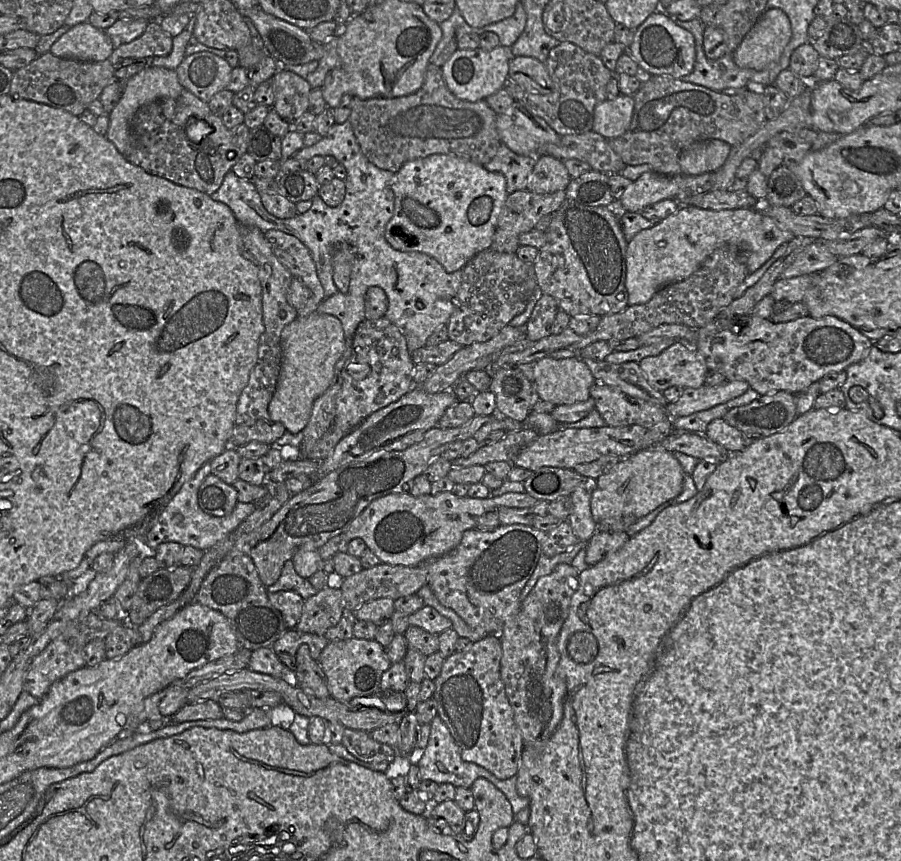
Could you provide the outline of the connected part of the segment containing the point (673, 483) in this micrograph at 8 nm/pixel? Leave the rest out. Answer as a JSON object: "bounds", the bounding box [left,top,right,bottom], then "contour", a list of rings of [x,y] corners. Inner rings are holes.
{"bounds":[590,448,684,525],"contour":[[[647,448],[621,458],[609,472],[597,478],[590,502],[592,517],[598,525],[608,518],[634,516],[641,519],[681,493],[684,475],[674,453],[666,450]]]}

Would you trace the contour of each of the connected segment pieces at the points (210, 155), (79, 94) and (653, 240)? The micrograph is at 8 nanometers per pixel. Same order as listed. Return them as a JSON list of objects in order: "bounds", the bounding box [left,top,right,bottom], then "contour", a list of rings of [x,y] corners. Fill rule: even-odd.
[{"bounds":[127,89,250,195],"contour":[[[183,89],[176,100],[175,114],[172,119],[167,119],[164,116],[160,102],[150,102],[141,106],[134,114],[131,119],[131,130],[133,150],[127,155],[129,162],[141,167],[149,174],[160,176],[175,184],[211,195],[219,189],[224,176],[233,168],[240,157],[247,153],[250,129],[244,122],[234,128],[227,128],[222,122],[222,117],[216,116],[210,111],[208,103],[202,101],[190,91]],[[190,117],[203,120],[212,127],[212,132],[200,142],[192,142],[186,135],[185,127]]]},{"bounds":[8,51,115,117],"contour":[[[50,51],[38,56],[28,65],[13,71],[8,95],[59,108],[79,117],[88,105],[97,100],[103,89],[115,81],[115,68],[108,59],[100,62],[61,58]]]},{"bounds":[626,205,794,305],"contour":[[[681,205],[679,209],[650,229],[636,234],[626,252],[628,305],[647,303],[653,295],[669,284],[692,275],[717,248],[731,244],[745,255],[749,274],[763,266],[784,243],[794,235],[782,230],[769,216],[754,208],[714,211]]]}]

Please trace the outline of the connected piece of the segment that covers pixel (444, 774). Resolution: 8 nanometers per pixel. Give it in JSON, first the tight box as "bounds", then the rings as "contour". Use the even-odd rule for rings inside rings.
{"bounds":[415,715,529,821],"contour":[[[436,715],[430,723],[431,732],[428,744],[423,752],[418,752],[415,756],[416,765],[419,768],[419,777],[422,780],[431,780],[437,784],[450,783],[457,787],[471,788],[473,782],[482,777],[490,781],[497,789],[502,791],[506,798],[509,800],[513,814],[514,821],[517,820],[517,814],[529,805],[529,799],[520,796],[516,790],[517,775],[506,779],[500,780],[490,773],[485,768],[473,763],[466,762],[461,757],[461,751],[454,738],[452,737],[449,729],[441,720],[441,718]]]}

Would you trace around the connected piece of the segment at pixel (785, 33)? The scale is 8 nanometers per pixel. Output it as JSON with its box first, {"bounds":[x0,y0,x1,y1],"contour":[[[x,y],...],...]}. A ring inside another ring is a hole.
{"bounds":[733,9,791,71],"contour":[[[766,9],[733,53],[733,60],[742,69],[763,71],[779,61],[791,37],[791,24],[785,12]]]}

